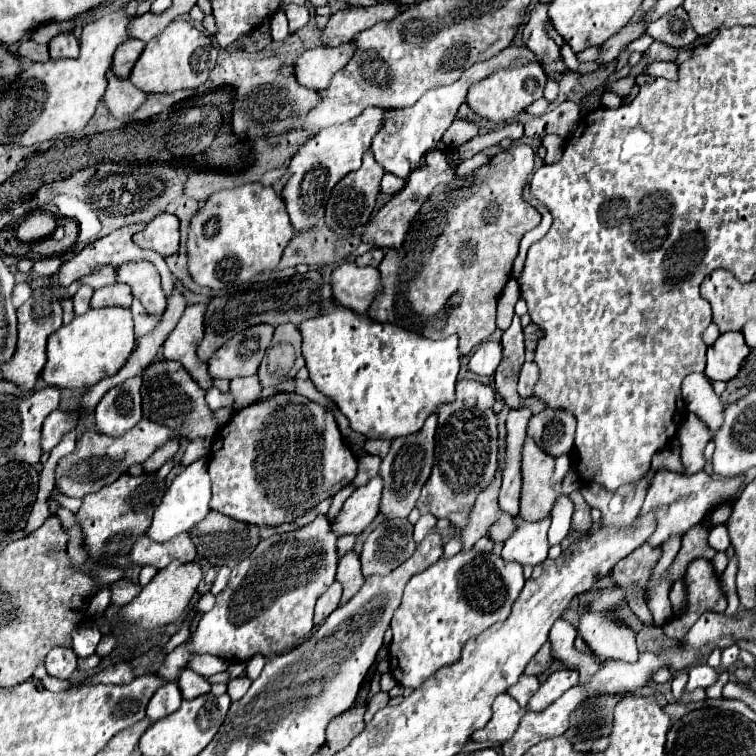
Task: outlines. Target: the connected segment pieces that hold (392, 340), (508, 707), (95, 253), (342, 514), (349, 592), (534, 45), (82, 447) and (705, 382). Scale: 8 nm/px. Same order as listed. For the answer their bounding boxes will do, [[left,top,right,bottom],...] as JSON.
[[300,302,460,438],[472,694,526,746],[58,224,174,298],[330,476,382,536],[336,552,364,604],[524,2,560,62],[56,418,176,498],[682,374,724,432]]

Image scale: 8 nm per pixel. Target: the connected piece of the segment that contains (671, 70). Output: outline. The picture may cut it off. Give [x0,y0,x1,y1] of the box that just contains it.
[648,62,678,78]

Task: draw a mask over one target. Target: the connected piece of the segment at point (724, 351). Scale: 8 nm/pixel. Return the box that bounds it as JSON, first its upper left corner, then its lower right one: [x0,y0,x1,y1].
[704,332,750,382]

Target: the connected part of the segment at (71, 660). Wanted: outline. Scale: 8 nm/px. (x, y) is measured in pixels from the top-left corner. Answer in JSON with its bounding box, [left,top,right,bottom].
[46,646,78,680]

